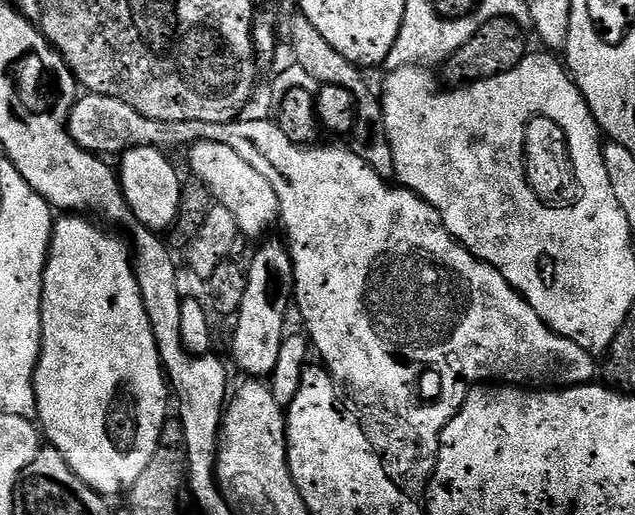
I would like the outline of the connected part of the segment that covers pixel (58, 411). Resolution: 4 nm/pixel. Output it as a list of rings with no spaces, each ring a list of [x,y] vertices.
[[[62,215],[55,220],[54,233],[50,236],[50,255],[46,259],[46,270],[44,271],[44,279],[42,280],[42,354],[38,360],[38,366],[34,372],[34,390],[36,391],[36,407],[38,408],[38,415],[36,418],[37,424],[40,426],[41,432],[46,437],[49,444],[56,450],[60,451],[60,455],[64,455],[64,459],[72,467],[72,471],[79,477],[89,489],[96,493],[109,495],[109,493],[118,493],[129,490],[131,485],[136,483],[136,479],[140,479],[140,474],[144,472],[144,467],[148,467],[148,463],[152,463],[152,455],[156,455],[156,451],[160,447],[162,441],[162,428],[166,426],[168,414],[166,414],[166,393],[168,397],[168,378],[162,368],[162,360],[158,354],[156,347],[156,339],[152,335],[152,327],[148,323],[148,315],[144,311],[144,299],[140,295],[140,287],[134,278],[134,266],[132,264],[132,253],[126,245],[118,237],[109,237],[104,230],[98,225],[93,225],[93,220],[87,219],[82,215]]]

